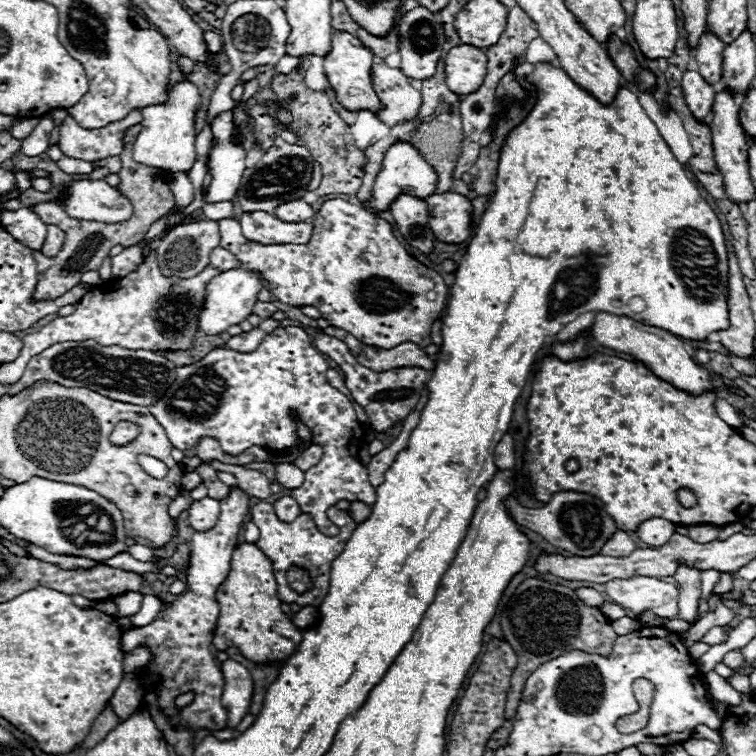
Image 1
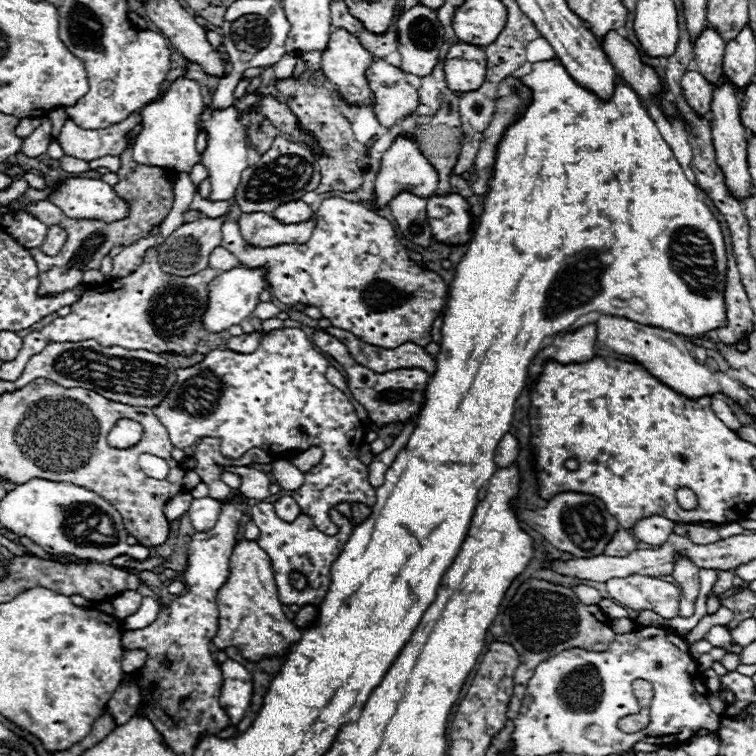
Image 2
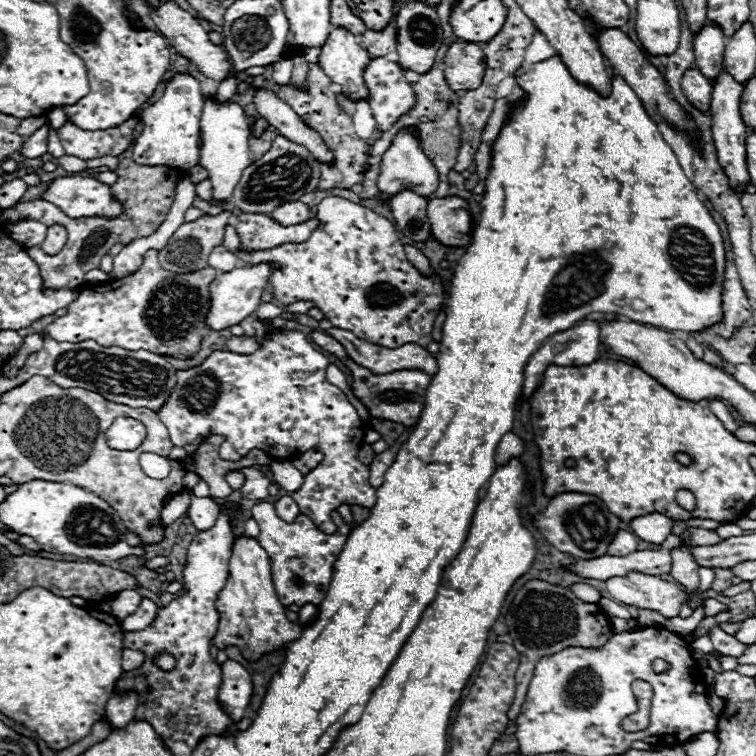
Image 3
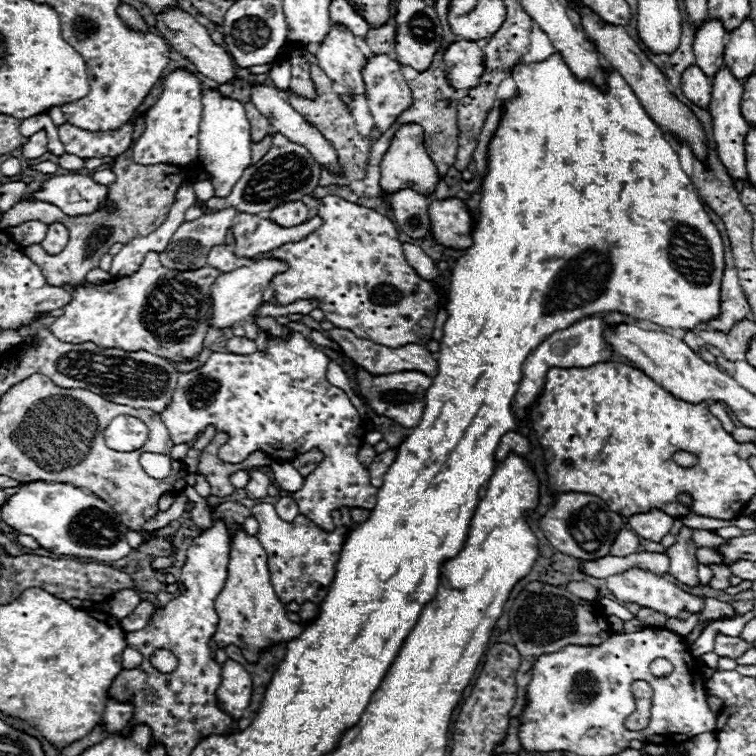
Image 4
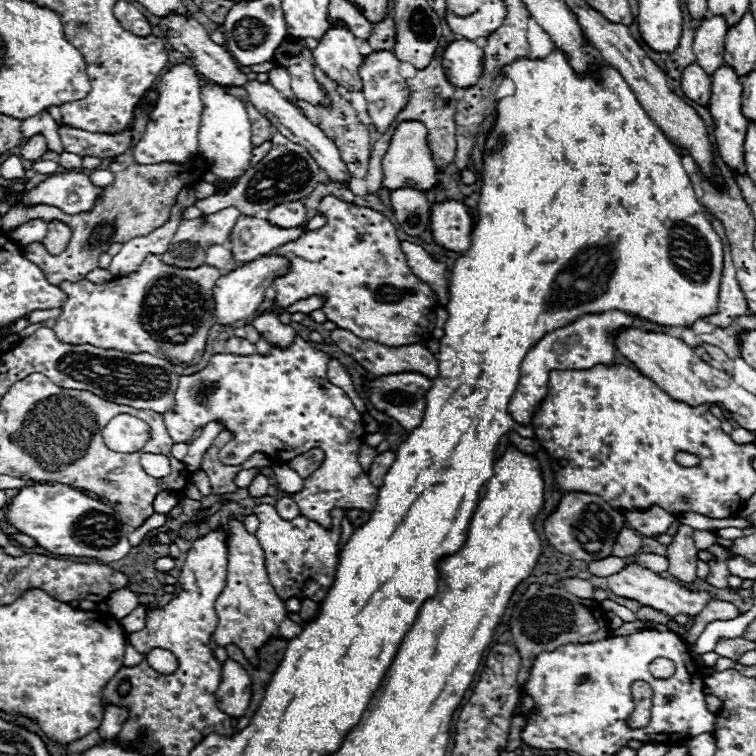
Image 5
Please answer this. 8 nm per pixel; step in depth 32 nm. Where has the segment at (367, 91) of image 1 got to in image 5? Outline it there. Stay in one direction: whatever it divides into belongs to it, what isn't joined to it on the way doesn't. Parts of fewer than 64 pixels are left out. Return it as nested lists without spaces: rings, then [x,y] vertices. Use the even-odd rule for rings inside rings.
[[[332,24],[330,32],[318,40],[312,54],[316,66],[320,66],[340,86],[348,90],[362,90],[358,68],[362,66],[364,56],[358,52],[356,36],[346,26]]]

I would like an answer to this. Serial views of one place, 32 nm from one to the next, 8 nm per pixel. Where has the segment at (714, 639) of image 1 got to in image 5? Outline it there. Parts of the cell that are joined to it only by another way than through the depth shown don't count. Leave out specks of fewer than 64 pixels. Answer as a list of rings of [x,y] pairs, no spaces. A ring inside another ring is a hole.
[[[736,638],[736,640],[720,640],[716,644],[716,654],[718,656],[726,656],[726,658],[732,658],[732,660],[738,660],[744,652],[748,650],[754,650],[754,642],[750,640],[744,640],[744,638]]]

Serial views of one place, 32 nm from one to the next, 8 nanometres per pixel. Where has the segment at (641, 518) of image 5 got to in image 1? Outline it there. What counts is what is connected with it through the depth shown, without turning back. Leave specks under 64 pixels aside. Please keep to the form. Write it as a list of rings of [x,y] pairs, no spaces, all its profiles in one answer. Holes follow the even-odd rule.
[[[650,518],[650,520],[644,520],[636,528],[636,534],[642,542],[646,542],[650,546],[662,546],[662,544],[666,544],[668,536],[672,534],[672,522],[668,522],[664,518]]]

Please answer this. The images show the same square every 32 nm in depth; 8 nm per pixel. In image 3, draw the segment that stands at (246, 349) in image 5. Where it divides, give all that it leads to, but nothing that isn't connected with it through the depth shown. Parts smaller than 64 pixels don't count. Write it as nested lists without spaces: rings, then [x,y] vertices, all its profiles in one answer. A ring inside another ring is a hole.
[[[232,336],[228,340],[226,348],[236,354],[250,354],[250,352],[258,350],[258,342],[256,342],[256,338],[248,338],[248,336]]]

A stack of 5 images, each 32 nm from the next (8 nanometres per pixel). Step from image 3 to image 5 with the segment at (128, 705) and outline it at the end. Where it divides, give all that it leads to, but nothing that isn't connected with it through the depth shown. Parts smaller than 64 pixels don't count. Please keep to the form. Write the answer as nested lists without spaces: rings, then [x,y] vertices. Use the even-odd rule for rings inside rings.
[[[110,706],[110,708],[104,712],[104,722],[102,722],[102,726],[98,728],[102,740],[112,740],[112,738],[120,732],[120,728],[122,728],[126,716],[128,716],[126,710]]]

